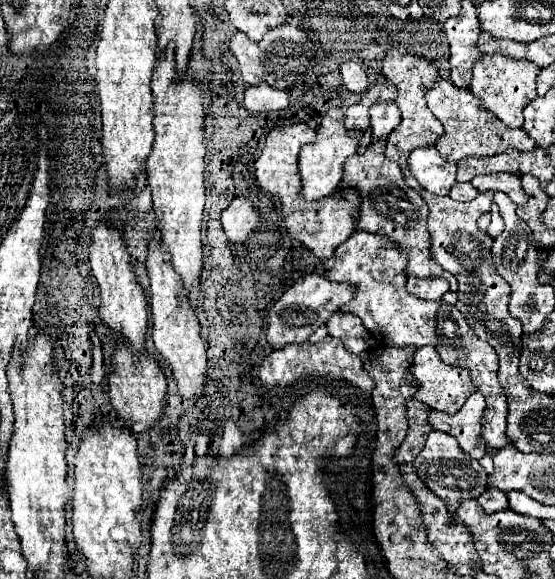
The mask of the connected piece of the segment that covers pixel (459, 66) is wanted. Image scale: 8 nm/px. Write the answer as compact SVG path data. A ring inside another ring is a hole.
M451 46L451 82L459 88L467 88L471 80L471 68L481 58L481 52L477 46Z

